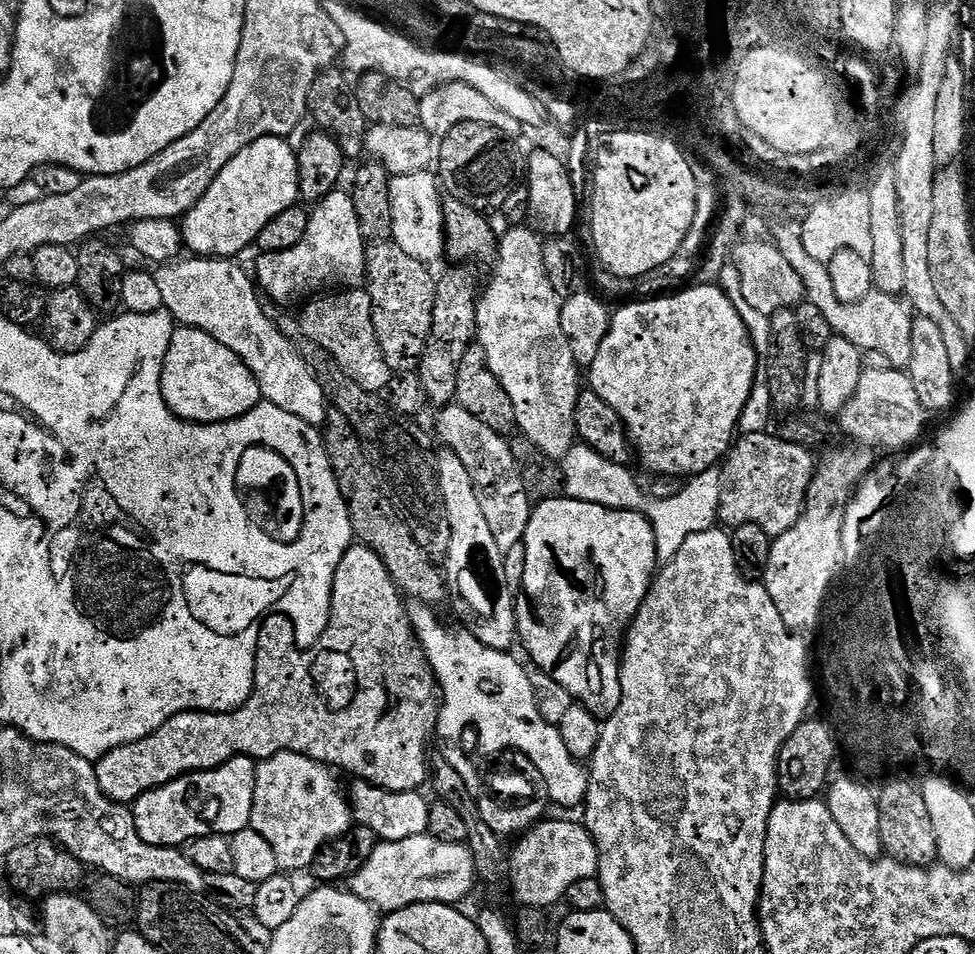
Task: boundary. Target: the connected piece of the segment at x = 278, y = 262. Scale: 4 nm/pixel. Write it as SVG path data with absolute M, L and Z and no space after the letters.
M337 190L319 201L311 209L306 234L298 246L281 252L265 252L257 257L255 283L259 291L276 304L299 305L325 290L363 289L368 270L366 241L358 226L358 214L354 214L351 195Z

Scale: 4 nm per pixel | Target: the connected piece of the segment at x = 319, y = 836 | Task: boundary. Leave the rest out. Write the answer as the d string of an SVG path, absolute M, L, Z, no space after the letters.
M279 752L256 765L256 789L252 807L251 827L270 846L278 858L281 869L297 874L311 869L314 858L322 846L339 840L348 827L353 827L351 803L340 793L337 773L329 765L311 760L309 756L293 752Z

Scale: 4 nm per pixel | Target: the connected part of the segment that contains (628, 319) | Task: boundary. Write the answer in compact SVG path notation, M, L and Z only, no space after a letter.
M696 284L677 296L660 296L657 300L640 300L637 304L628 304L625 308L615 309L611 317L606 338L602 338L602 346L598 349L598 358L594 358L590 369L592 375L591 391L600 395L606 406L614 406L618 418L622 418L624 428L628 431L628 438L632 441L638 464L648 472L653 472L656 478L694 478L706 470L717 467L727 457L738 432L740 415L747 399L750 398L752 387L755 386L758 369L758 355L747 326L743 324L734 302L730 300L723 289L715 284Z

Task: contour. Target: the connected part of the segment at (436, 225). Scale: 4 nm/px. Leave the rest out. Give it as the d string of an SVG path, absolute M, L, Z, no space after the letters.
M431 171L391 177L390 206L392 207L392 240L399 248L406 250L406 254L410 254L410 258L418 258L423 264L431 265L432 260L445 255L442 188L437 177Z

